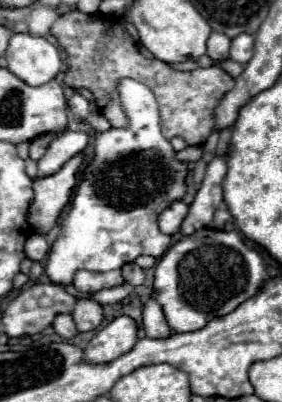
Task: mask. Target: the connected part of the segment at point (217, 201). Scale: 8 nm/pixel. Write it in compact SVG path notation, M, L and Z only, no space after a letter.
M214 157L208 165L202 189L196 193L194 203L182 223L182 235L190 235L202 227L210 227L214 211L222 205L222 181L226 175L226 159Z

